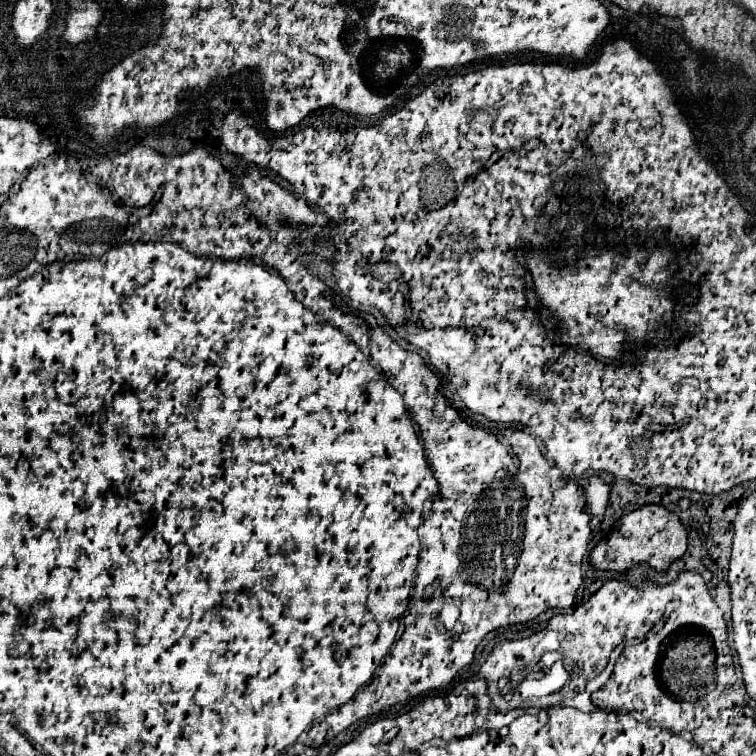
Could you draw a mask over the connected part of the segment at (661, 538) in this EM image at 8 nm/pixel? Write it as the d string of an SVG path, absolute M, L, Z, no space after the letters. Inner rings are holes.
M649 504L623 516L613 526L611 534L593 548L589 562L597 570L613 570L621 574L637 564L649 564L653 570L661 572L667 570L671 562L679 560L685 554L685 550L687 550L687 530L677 518L677 514L669 512L663 506Z

